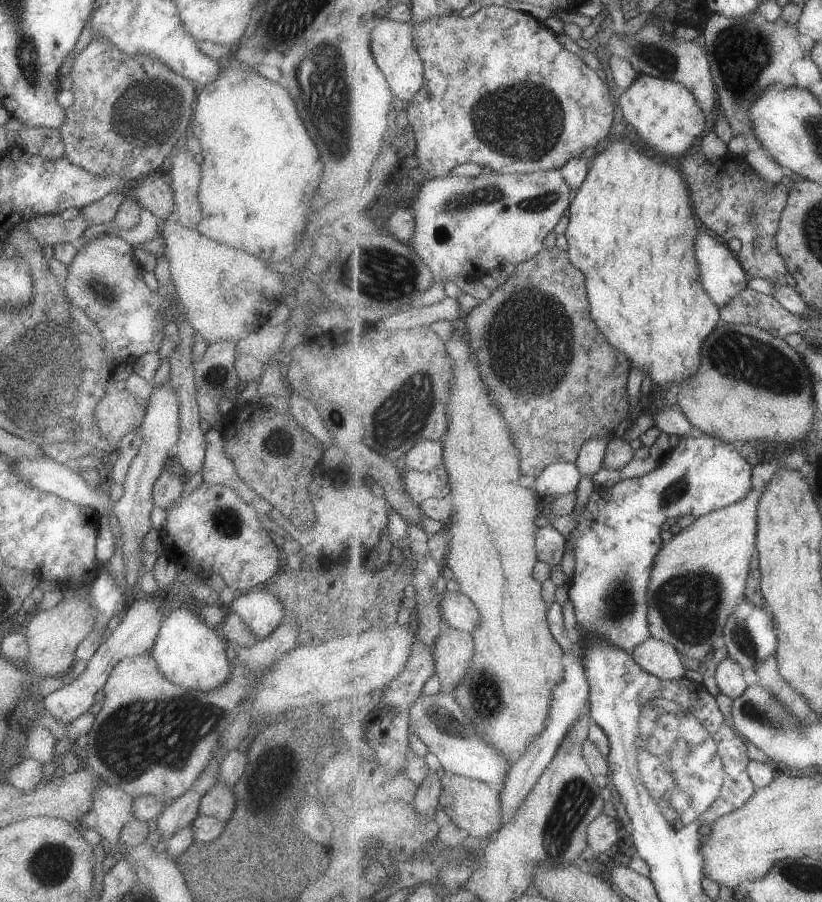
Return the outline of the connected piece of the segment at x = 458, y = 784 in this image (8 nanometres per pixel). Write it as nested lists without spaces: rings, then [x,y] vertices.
[[[446,773],[443,779],[444,786],[453,792],[452,807],[447,808],[447,814],[452,823],[465,829],[469,834],[486,840],[486,838],[495,838],[502,828],[504,820],[504,804],[502,804],[501,791],[495,790],[487,782],[460,776],[458,774]]]

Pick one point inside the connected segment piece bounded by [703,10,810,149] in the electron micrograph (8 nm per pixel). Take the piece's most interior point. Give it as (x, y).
(753, 54)

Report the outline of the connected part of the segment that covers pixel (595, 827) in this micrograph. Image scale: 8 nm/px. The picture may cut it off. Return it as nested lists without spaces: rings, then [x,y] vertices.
[[[602,814],[593,822],[589,830],[589,846],[599,860],[605,860],[610,853],[610,848],[616,846],[621,827],[619,818],[608,814]]]

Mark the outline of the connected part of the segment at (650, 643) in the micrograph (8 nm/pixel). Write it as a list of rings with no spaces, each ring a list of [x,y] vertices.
[[[654,636],[640,644],[632,653],[634,660],[640,663],[642,668],[664,680],[676,680],[686,676],[686,659],[683,654],[670,642],[660,640]]]

